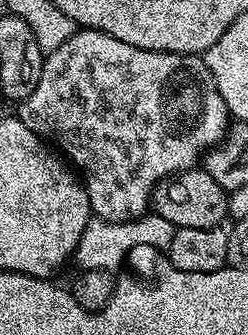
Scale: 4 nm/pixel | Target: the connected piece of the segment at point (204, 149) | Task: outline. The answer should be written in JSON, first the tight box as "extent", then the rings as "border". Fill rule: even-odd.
{"extent":[18,28,230,222],"border":[[[87,28],[77,29],[76,34],[70,36],[70,40],[66,40],[66,44],[62,44],[62,48],[58,48],[54,52],[50,52],[46,55],[44,67],[42,68],[42,76],[38,76],[38,85],[34,88],[34,92],[30,92],[30,96],[26,96],[26,100],[22,100],[18,103],[18,117],[22,120],[22,124],[26,124],[26,128],[30,128],[30,132],[34,132],[39,138],[44,139],[45,142],[55,147],[55,149],[59,151],[77,171],[79,171],[82,175],[84,188],[88,192],[88,199],[92,205],[93,215],[101,222],[129,222],[130,220],[140,218],[142,215],[149,213],[153,190],[155,190],[161,182],[182,173],[183,170],[193,169],[193,167],[199,163],[196,161],[198,161],[199,158],[201,161],[213,146],[216,146],[224,139],[224,135],[227,134],[230,129],[230,115],[228,109],[222,100],[222,96],[218,96],[218,84],[214,84],[214,76],[210,76],[210,68],[206,68],[203,57],[194,54],[171,54],[170,52],[158,52],[157,50],[147,50],[146,48],[134,48],[134,44],[126,44],[122,40],[118,40],[106,32],[102,32],[101,30],[89,30]]]}

